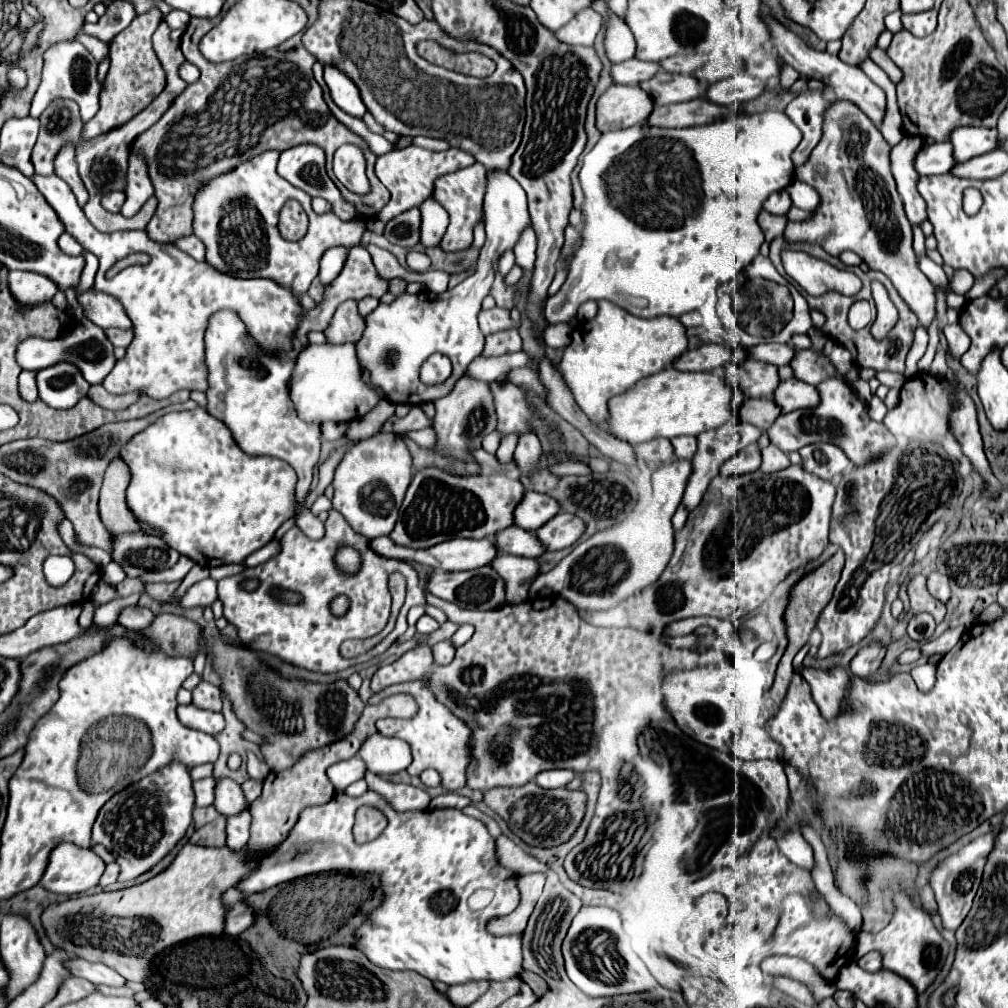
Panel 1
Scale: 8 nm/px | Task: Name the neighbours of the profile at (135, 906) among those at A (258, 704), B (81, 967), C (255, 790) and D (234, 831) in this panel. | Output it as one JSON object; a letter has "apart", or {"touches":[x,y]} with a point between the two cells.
{"A":{"touches":[323,746]},"B":{"touches":[104,964]},"C":{"touches":[260,793]},"D":{"touches":[249,835]}}

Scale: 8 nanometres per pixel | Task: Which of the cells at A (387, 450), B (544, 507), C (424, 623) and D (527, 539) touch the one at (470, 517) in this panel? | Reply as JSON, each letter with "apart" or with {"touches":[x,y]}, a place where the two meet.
{"A":{"touches":[400,504]},"B":{"touches":[517,507]},"C":"apart","D":{"touches":[504,529]}}

